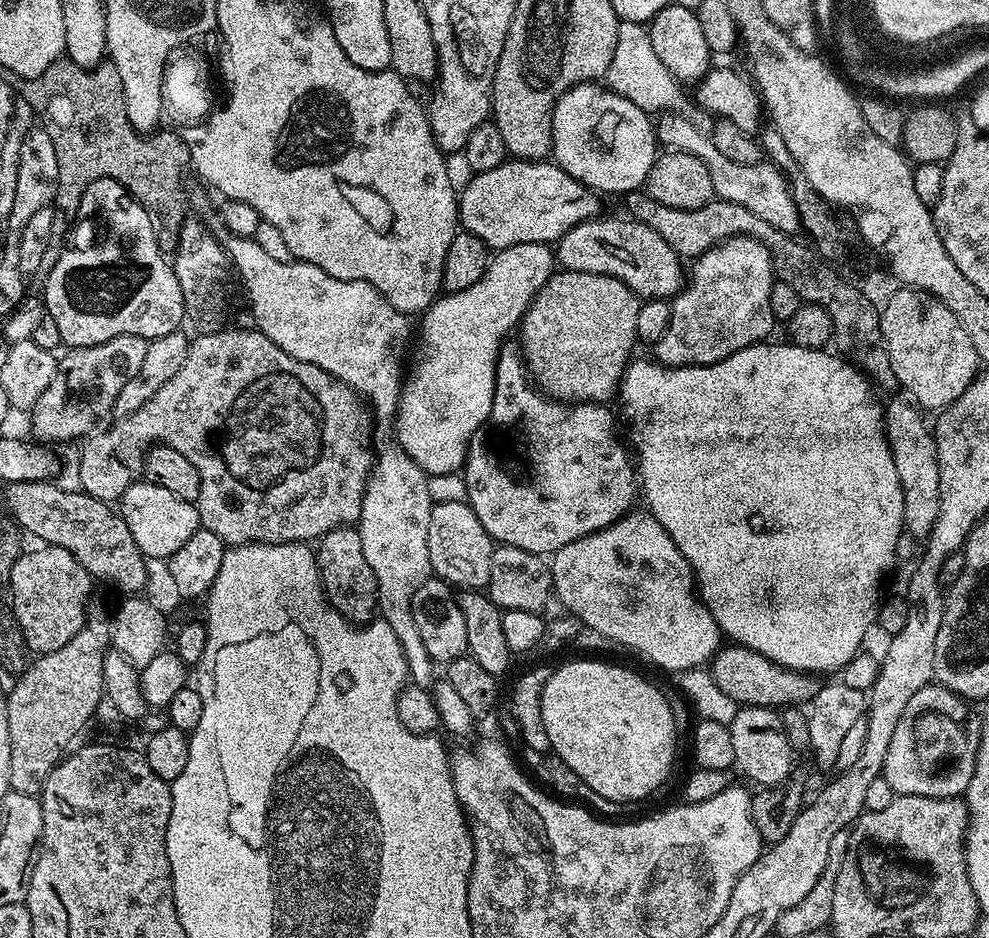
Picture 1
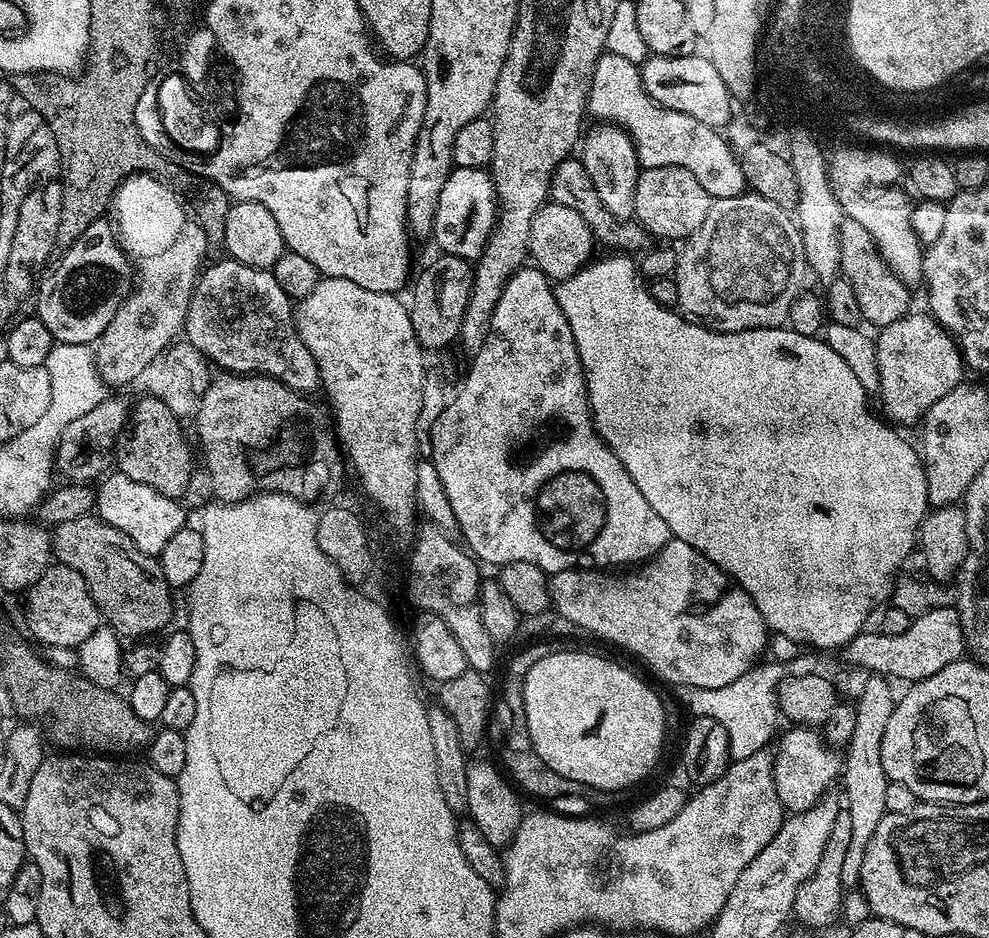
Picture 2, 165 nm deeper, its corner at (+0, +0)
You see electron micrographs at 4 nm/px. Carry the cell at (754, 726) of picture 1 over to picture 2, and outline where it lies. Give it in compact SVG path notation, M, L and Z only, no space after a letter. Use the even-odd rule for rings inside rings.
M789 727L784 737L779 737L774 748L772 773L774 786L780 799L780 805L789 813L805 812L829 791L832 783L837 783L842 772L841 757L835 756L833 749L825 744L823 735L815 727Z

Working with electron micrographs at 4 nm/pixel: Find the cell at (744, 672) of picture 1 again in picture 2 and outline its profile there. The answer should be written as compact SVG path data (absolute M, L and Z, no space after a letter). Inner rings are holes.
M932 606L913 619L911 626L902 634L888 636L879 630L861 630L855 638L842 649L844 660L853 669L864 669L871 674L915 682L925 680L938 670L950 666L961 659L966 652L964 627L955 607L937 608Z

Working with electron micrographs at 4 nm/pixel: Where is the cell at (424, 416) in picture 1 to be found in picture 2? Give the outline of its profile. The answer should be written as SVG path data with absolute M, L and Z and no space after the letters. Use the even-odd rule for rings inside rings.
M604 254L599 258L593 259L573 274L570 278L559 281L555 294L558 306L561 307L562 314L569 320L569 328L573 332L574 342L578 350L578 358L580 365L584 371L584 383L588 386L588 407L592 410L592 423L596 425L597 432L600 433L604 443L607 444L610 451L622 462L622 466L626 466L626 470L630 474L630 478L634 478L634 482L638 486L638 490L642 490L642 494L646 498L646 502L650 502L650 506L654 506L654 510L658 510L658 514L668 523L669 533L675 539L686 542L690 546L694 546L694 550L698 550L710 562L714 562L714 566L718 566L729 576L735 583L743 588L745 594L754 602L754 606L762 614L764 623L768 625L773 633L781 632L788 640L797 640L800 644L813 644L813 649L828 650L824 648L843 649L845 644L849 644L855 636L865 627L864 624L868 620L868 615L872 612L872 607L880 600L880 595L887 593L893 587L894 577L901 571L900 567L904 564L904 559L917 547L918 533L920 525L923 523L926 513L929 511L930 505L927 498L927 474L924 472L924 462L921 459L921 453L911 448L898 433L895 427L887 428L874 413L868 409L869 393L864 391L861 382L855 378L854 373L850 370L850 366L839 357L838 354L831 349L828 343L823 339L814 336L803 336L800 340L788 340L792 329L787 326L778 328L751 328L750 330L742 330L741 332L717 332L713 329L704 327L699 322L693 322L691 319L685 318L679 311L671 308L663 308L658 302L654 302L651 291L646 287L645 281L642 279L638 271L638 264L631 255L628 254Z

